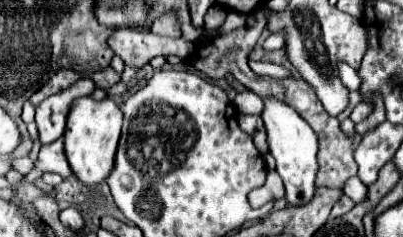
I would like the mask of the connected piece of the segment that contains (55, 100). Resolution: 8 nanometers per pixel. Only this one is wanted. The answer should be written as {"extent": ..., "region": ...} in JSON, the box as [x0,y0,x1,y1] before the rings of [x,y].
{"extent":[35,79,95,143],"region":[[[81,79],[69,89],[47,97],[41,105],[37,105],[35,123],[39,129],[41,143],[53,143],[65,133],[65,117],[69,111],[69,105],[83,95],[91,95],[95,91],[95,83],[91,79]]]}

